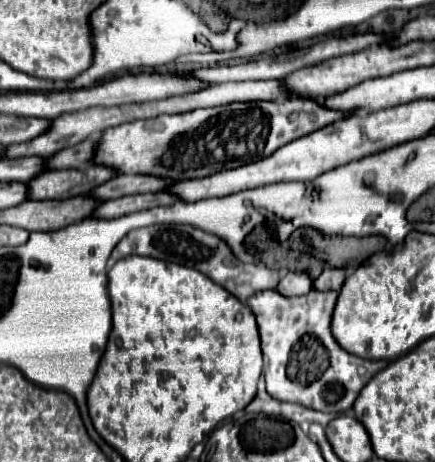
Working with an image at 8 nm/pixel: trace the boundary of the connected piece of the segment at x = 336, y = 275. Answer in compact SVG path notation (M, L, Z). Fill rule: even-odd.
M324 268L314 280L314 290L340 290L344 284L344 272L338 268Z

